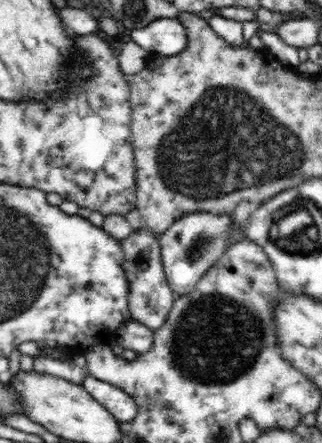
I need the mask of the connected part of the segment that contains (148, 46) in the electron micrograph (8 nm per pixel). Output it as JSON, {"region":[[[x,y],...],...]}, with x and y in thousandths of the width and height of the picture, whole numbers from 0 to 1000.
{"region":[[[491,41],[447,63],[416,63],[407,86],[463,122],[534,126],[575,106],[575,63],[550,43]]]}

